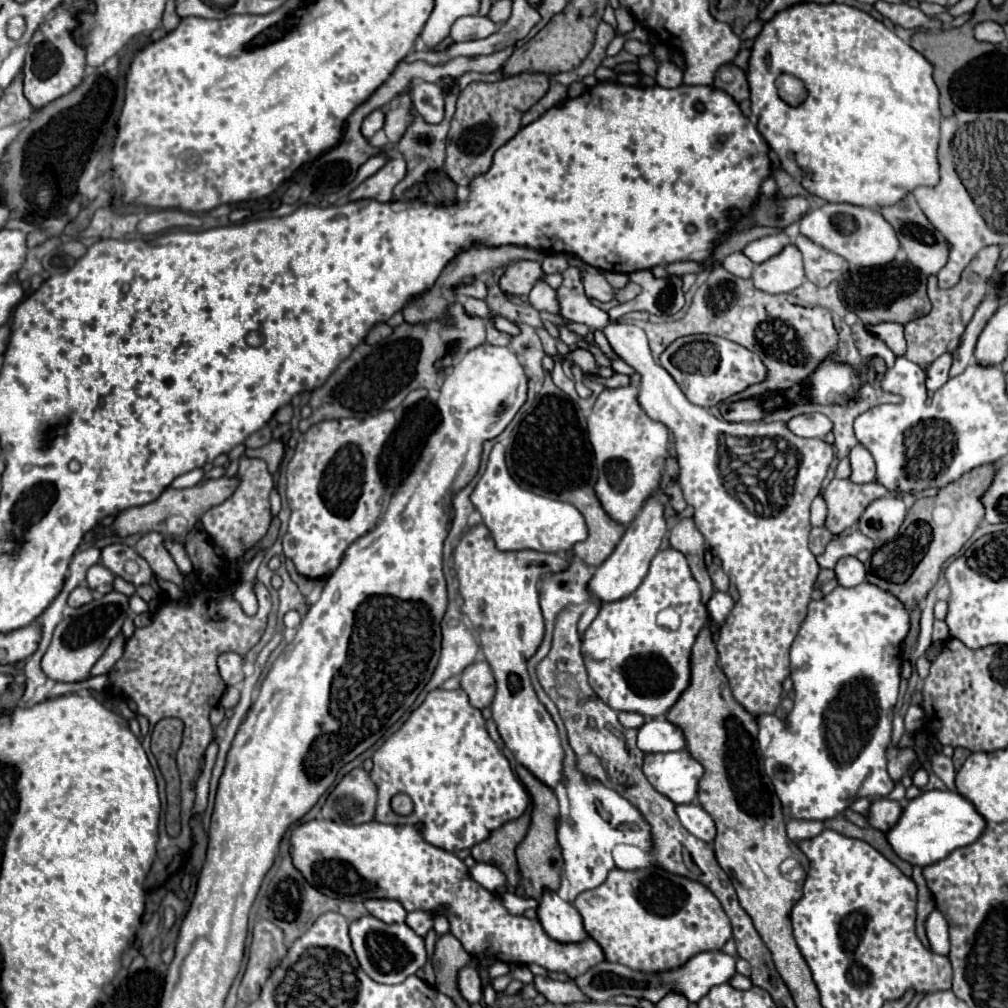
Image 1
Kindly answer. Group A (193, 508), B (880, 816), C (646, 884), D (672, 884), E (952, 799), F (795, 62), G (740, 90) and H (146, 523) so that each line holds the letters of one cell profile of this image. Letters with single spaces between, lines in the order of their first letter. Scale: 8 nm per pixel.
A H
B
C D
E
F
G

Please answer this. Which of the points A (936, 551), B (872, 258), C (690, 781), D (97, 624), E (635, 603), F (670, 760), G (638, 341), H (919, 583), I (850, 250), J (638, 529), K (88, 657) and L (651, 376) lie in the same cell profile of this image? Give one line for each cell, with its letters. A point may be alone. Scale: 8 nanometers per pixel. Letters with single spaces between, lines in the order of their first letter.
A H
B I
C F
D K
E
G L
J

